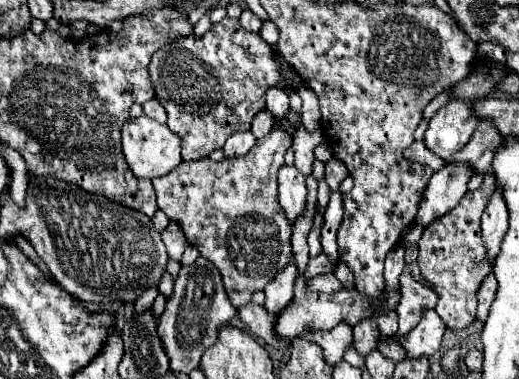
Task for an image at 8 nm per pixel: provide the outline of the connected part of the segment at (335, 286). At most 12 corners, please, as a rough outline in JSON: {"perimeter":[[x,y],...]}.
{"perimeter":[[334,274],[307,281],[309,290],[335,293],[342,288]]}

